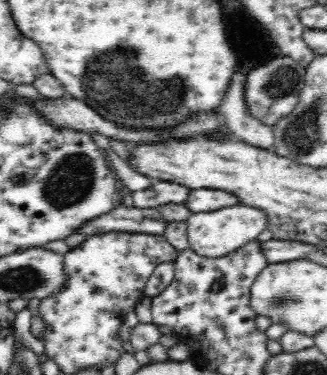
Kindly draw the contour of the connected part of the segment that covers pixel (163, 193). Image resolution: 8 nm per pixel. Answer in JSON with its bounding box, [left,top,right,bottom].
[130,181,190,208]

